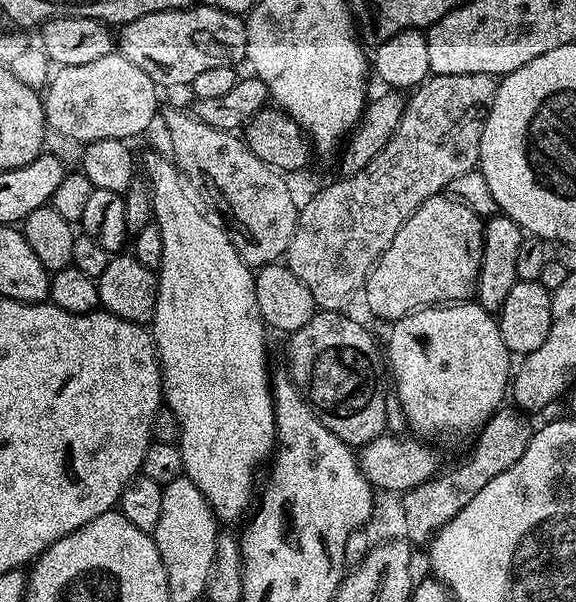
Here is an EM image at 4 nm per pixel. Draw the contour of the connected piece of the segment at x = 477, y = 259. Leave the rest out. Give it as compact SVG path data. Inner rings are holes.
M449 195L426 199L426 203L422 203L422 207L418 207L418 211L402 223L390 247L386 247L383 255L376 260L376 266L364 283L362 298L368 304L369 311L387 323L395 323L421 307L471 302L476 296L483 246L484 221L471 207Z

